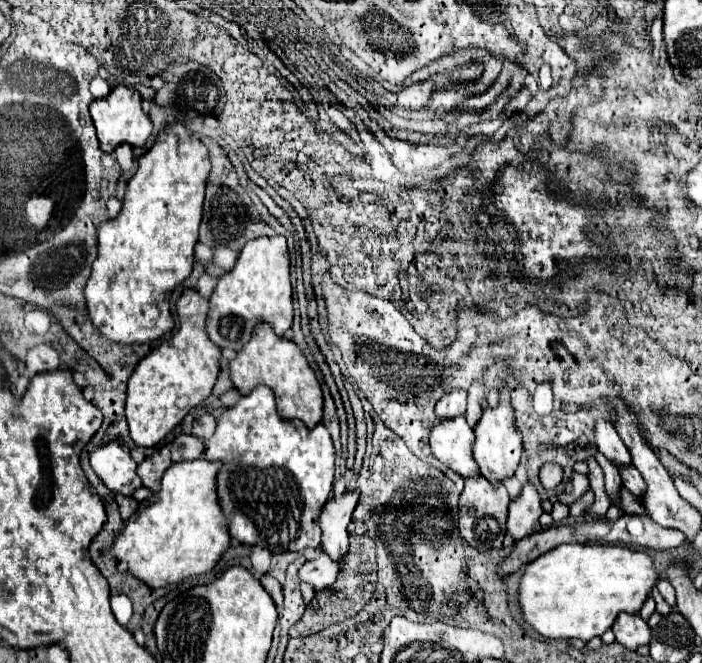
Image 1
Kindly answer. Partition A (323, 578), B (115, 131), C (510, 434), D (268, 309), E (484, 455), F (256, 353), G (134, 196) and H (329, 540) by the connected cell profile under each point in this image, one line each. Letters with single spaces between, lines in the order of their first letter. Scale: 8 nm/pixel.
A
B
C E
D
F
G
H

